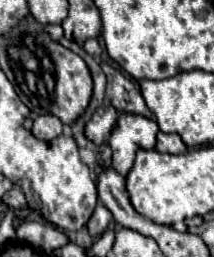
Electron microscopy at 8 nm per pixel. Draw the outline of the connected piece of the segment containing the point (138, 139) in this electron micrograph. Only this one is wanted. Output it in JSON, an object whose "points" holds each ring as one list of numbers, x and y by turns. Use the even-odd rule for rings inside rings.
{"points":[[121,114,117,128,109,136,115,172,119,172,125,178,135,160,135,152,155,148,157,132,159,132,159,126,155,124,155,120]]}

